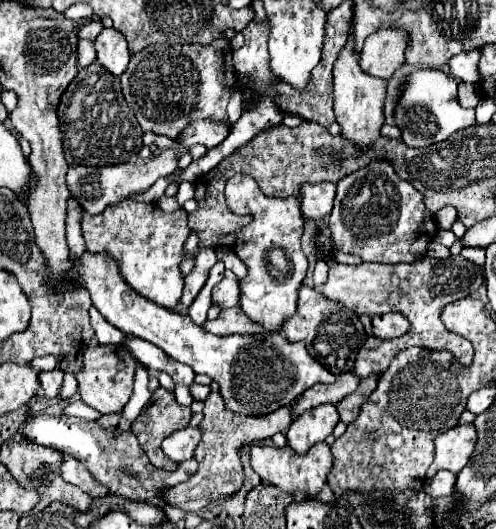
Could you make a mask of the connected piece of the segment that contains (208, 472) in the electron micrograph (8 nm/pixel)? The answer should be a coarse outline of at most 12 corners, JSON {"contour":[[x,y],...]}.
{"contour":[[219,392],[203,408],[199,470],[159,492],[199,512],[243,484],[239,448],[287,432],[291,404],[267,416],[225,408]]}

